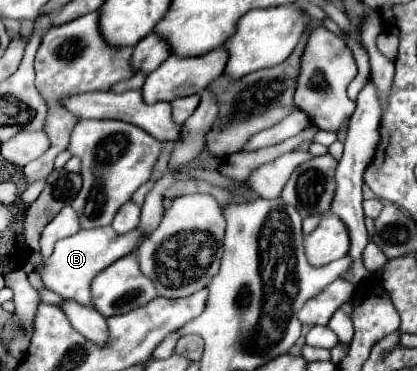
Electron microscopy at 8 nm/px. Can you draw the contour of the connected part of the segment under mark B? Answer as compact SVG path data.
M96 227L88 231L78 231L72 237L64 237L56 243L54 253L50 257L42 257L38 251L30 255L30 263L40 273L42 283L46 289L58 293L64 299L74 299L82 305L90 305L90 281L96 273L100 273L104 267L114 263L116 259L128 255L136 243L140 243L144 235L134 229L126 235L116 235L112 227Z

